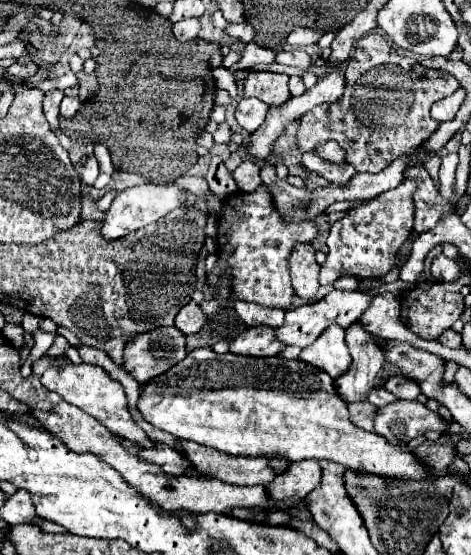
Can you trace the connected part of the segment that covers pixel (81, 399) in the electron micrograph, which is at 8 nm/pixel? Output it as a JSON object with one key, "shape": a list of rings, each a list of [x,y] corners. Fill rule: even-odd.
{"shape":[[[42,355],[36,363],[34,363],[34,369],[32,373],[40,377],[42,385],[48,389],[48,391],[54,391],[58,393],[66,403],[82,409],[84,413],[92,415],[98,423],[102,423],[104,427],[108,427],[114,435],[122,437],[122,439],[128,439],[130,443],[142,447],[142,449],[152,449],[154,443],[148,439],[148,435],[134,423],[132,415],[128,413],[126,409],[126,395],[124,395],[124,389],[122,385],[112,379],[102,367],[96,367],[96,365],[88,365],[88,363],[80,363],[80,365],[74,365],[70,363],[68,367],[56,367],[52,365],[52,359],[54,357],[48,357],[48,355]]]}

